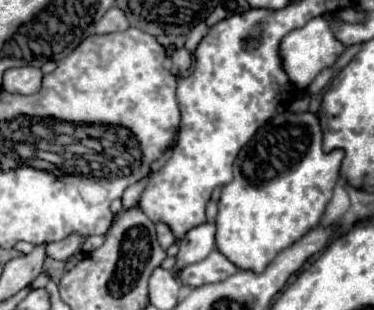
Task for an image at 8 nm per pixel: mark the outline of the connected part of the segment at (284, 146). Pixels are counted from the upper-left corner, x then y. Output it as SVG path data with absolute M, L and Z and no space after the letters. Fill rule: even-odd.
M279 112L239 152L233 182L223 186L217 214L217 250L241 270L263 270L279 250L317 226L333 196L343 150L323 152L323 130L315 112Z

